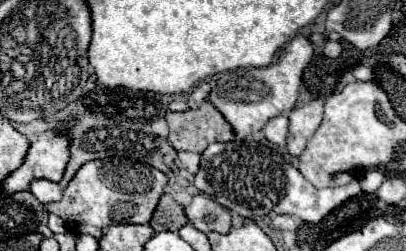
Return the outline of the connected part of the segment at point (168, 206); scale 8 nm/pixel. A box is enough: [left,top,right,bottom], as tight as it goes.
[151,194,187,232]

